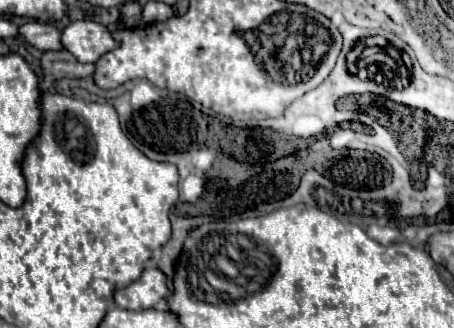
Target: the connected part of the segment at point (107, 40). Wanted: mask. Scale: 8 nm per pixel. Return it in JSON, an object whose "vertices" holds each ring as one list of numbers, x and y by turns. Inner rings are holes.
{"vertices":[[75,20,61,30,61,46,71,52,77,62,97,62,97,58,117,44,109,30,95,20]]}

